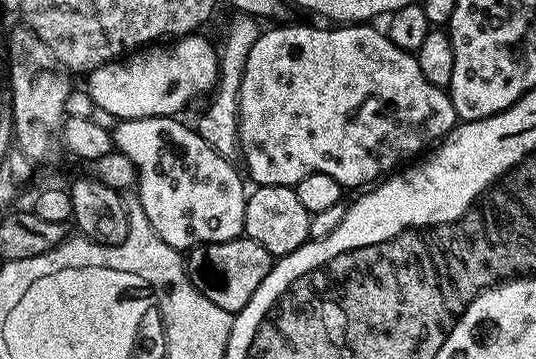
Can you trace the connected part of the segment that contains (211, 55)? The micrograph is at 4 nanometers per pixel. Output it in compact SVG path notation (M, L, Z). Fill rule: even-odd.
M201 34L182 36L164 46L146 46L120 60L94 68L88 73L89 96L117 120L152 116L176 117L196 96L212 93L218 82L219 52Z

